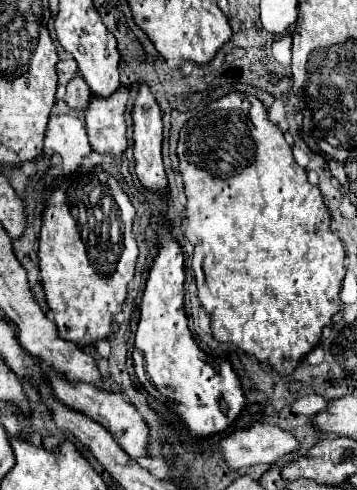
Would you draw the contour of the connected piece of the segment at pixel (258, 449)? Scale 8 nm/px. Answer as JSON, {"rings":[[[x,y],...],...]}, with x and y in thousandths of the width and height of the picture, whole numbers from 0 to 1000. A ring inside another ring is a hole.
{"rings":[[[714,863],[697,876],[675,876],[619,896],[619,916],[636,949],[647,957],[703,953],[703,949],[765,949],[787,929],[838,920],[832,892],[754,863]]]}

